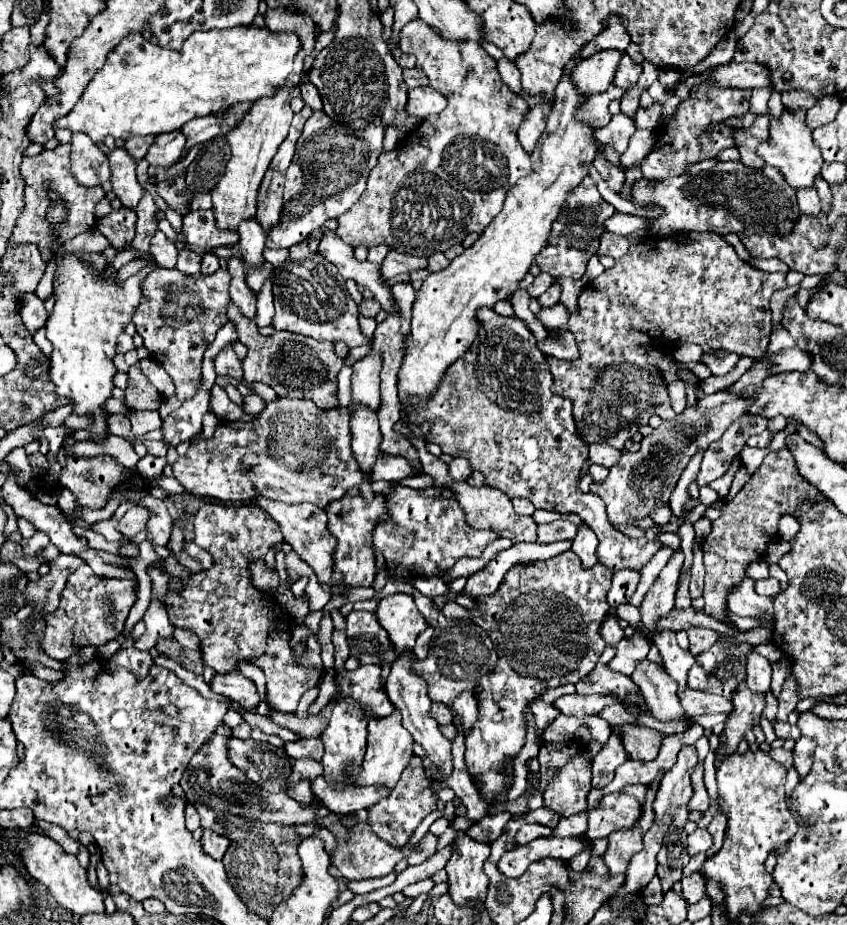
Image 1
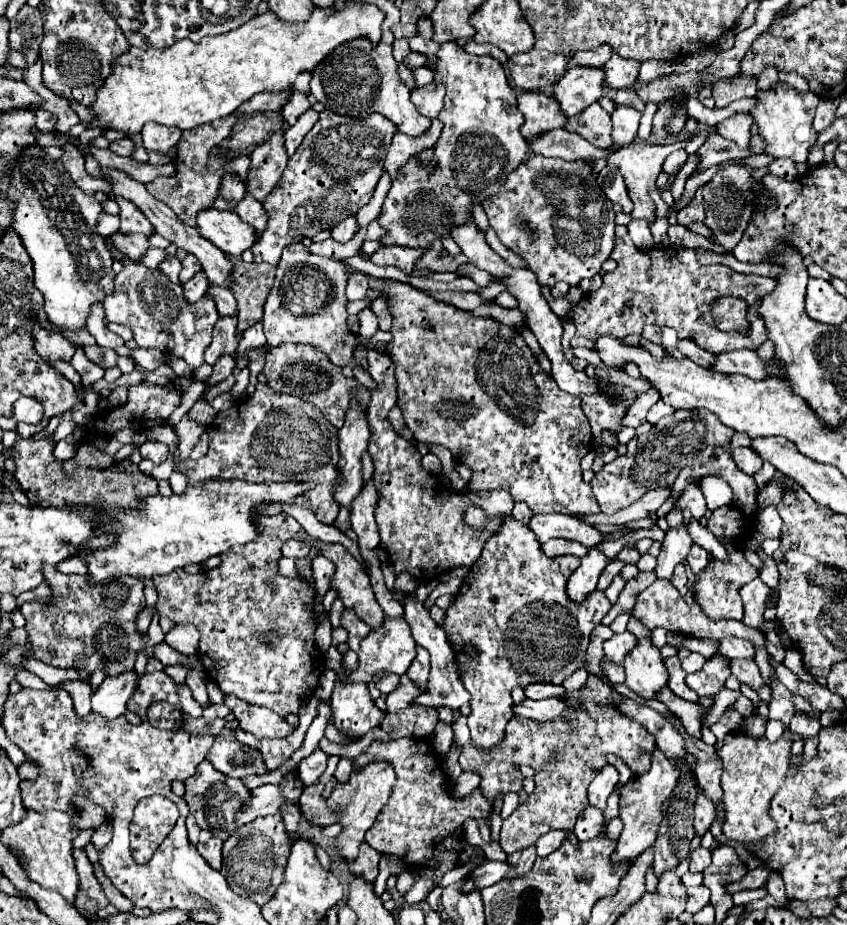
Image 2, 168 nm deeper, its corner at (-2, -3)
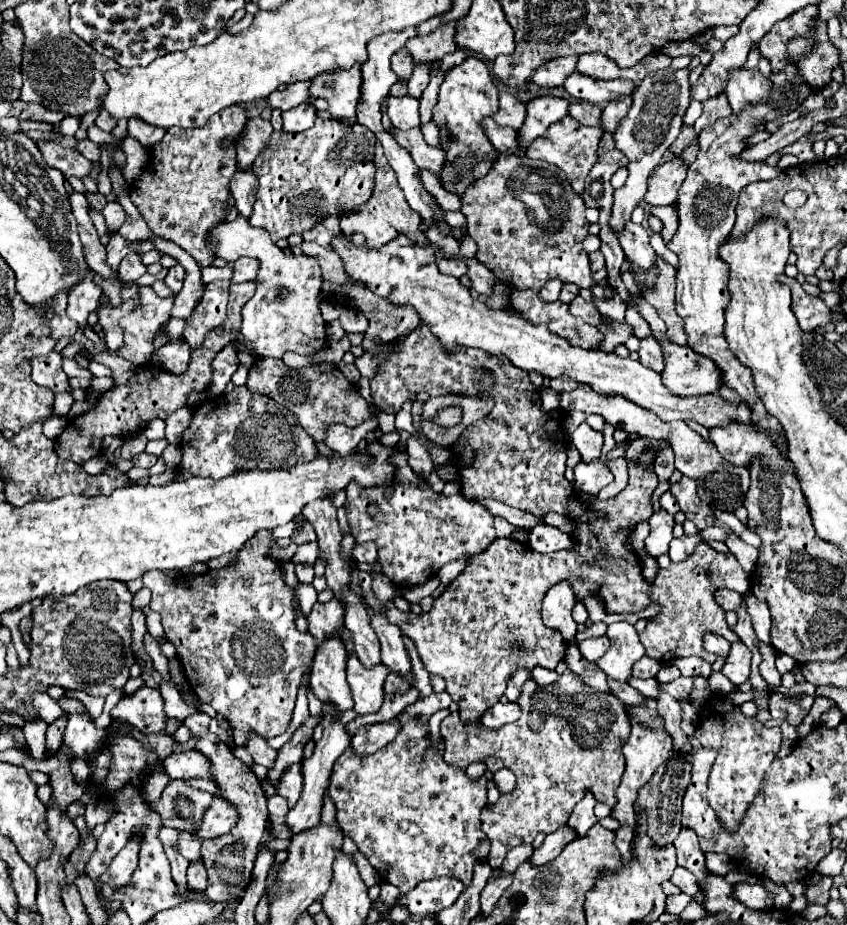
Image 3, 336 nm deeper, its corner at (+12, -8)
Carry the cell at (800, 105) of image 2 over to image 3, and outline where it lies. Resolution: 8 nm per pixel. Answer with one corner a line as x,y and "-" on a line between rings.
739,67
729,75
729,83
725,87
725,93
729,97
731,109
735,113
741,111
747,103
759,103
767,101
771,89
771,81
759,73
759,69
745,69

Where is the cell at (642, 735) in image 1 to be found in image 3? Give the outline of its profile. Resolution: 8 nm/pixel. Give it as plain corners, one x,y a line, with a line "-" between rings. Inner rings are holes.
565,671
551,685
537,685
533,679
529,679
521,687
519,697
521,697
521,701
517,701
517,703
521,703
521,717
499,729
487,729
480,722
473,724
462,722
458,711
451,712
440,726
441,737
445,741
445,761
449,761
457,767
463,767
463,765
469,765
467,763
469,757
473,757
473,761
475,759
485,761
487,755
493,755
493,757
503,759
507,769
515,771
517,785
515,785
513,793
501,795
495,805
487,805
481,813
483,831
491,841
489,865
493,869
501,865
505,851
509,851
521,843
533,843
537,833
553,833
561,825
565,825
575,803
581,801
585,793
591,793
599,803
607,803
609,807
613,807
617,803
615,791
617,791
617,787
621,783
621,775
625,771
625,759
621,755
621,745
627,741
631,725
629,725
625,705
617,697
613,697
611,693
599,693
599,691
591,689
573,671
-
561,691
571,691
567,695
569,701
563,703
563,713
571,715
571,717
561,717
561,711
559,713
549,711
545,715
545,703
561,703

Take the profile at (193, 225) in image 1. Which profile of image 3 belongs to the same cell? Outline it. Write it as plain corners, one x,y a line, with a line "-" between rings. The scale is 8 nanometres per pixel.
241,215
235,221
225,221
211,231
211,247
217,257
235,262
241,257
259,259
257,293
243,307
241,335
253,343
263,357
279,359
285,351
299,355
317,353
327,345
325,321
319,311
323,299
319,263
307,255
285,255
261,227
251,227

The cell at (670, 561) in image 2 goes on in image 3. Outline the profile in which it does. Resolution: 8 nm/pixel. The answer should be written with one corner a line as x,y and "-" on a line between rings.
659,509
651,515
649,519
651,525
651,533
645,539
645,549
649,551
651,557
663,555
669,551
669,543
673,539
673,515
669,515
665,509

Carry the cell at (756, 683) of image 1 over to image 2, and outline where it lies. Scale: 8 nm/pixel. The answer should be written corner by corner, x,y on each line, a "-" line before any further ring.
725,638
719,644
719,654
727,656
727,658
755,658
755,648
747,640

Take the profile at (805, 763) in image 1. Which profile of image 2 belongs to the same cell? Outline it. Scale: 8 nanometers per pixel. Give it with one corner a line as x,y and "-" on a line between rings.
797,712
791,720
791,732
799,734
803,740
807,740
811,736
817,736
819,730
821,730
821,724
819,724
819,720
813,718
813,714

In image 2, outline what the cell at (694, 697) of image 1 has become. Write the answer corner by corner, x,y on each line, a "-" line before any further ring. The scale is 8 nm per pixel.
671,690
659,692
659,700
667,704
667,708
681,720
681,724
685,726
685,730
691,736
699,736
701,730
701,712
703,706
699,702
687,702
683,698
675,698
675,694
671,694

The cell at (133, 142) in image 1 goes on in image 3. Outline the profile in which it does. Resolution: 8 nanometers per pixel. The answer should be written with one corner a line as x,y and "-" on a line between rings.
83,139
83,141
77,141
77,147
75,147
81,155
85,155
85,159
89,161
99,161
99,145
89,141
89,139

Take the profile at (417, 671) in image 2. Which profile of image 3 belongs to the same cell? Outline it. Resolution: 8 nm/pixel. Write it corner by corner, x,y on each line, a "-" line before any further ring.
389,673
387,679
385,679
385,685
383,685
383,691
385,693
405,693
411,685
405,683
397,673

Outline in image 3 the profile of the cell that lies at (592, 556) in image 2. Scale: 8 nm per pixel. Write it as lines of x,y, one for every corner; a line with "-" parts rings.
557,583
547,591
543,599
541,619
545,627
551,627
561,633
561,637
569,643
577,633
577,623
571,617
571,609
575,605
575,595
569,583

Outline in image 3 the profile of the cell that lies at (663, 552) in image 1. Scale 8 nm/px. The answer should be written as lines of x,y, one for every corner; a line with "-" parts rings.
625,621
611,623
607,627
607,637
611,639
609,651
595,661
595,665
605,671
607,677
627,683
631,677
631,667
645,655
634,625

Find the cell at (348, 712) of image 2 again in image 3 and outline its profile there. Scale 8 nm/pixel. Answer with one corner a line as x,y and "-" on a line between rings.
331,635
323,643
319,643
313,665
311,665
311,679
309,689
323,701
335,703
337,711
353,709
351,691
345,679
345,647
337,635

